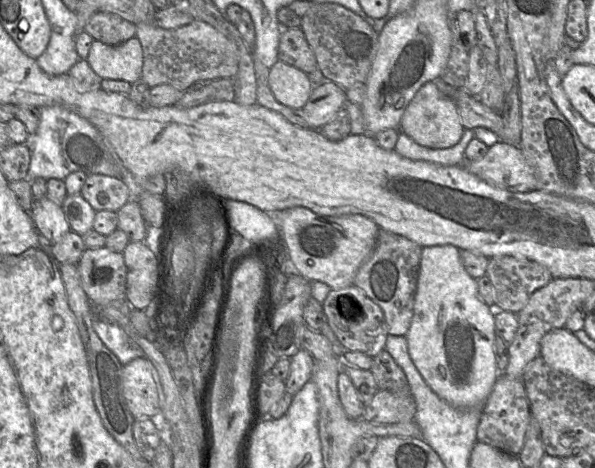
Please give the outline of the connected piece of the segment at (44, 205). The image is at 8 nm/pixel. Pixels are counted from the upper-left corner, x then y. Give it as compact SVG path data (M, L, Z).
M48 197L33 201L29 213L41 238L51 244L58 242L71 230L62 207Z

